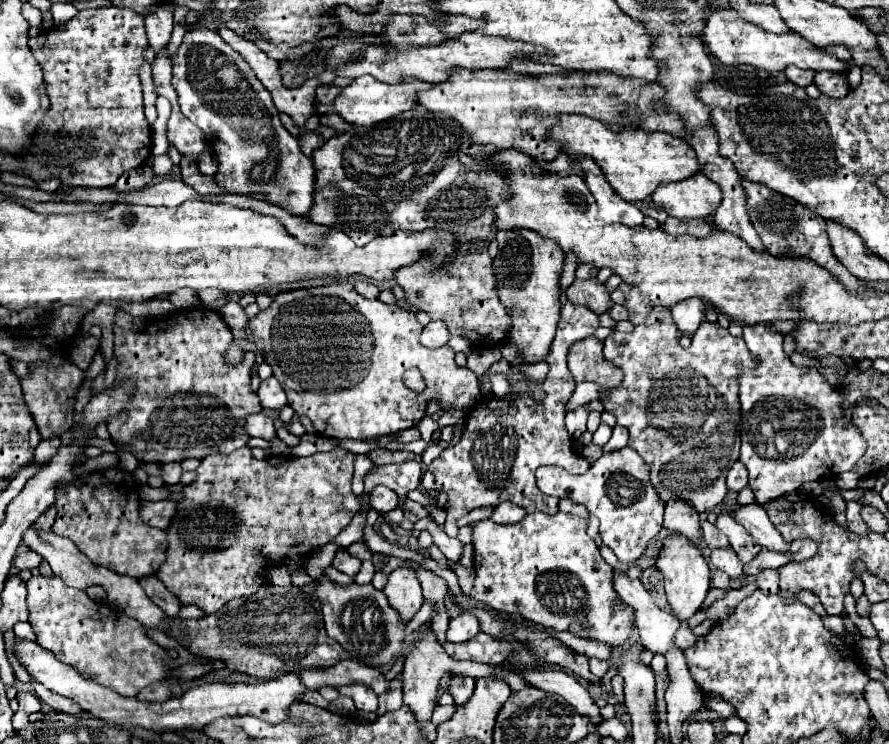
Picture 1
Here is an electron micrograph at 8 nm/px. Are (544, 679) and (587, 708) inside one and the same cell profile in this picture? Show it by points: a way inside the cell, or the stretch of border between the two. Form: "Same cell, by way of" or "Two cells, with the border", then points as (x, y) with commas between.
Same cell, by way of (567, 687)

